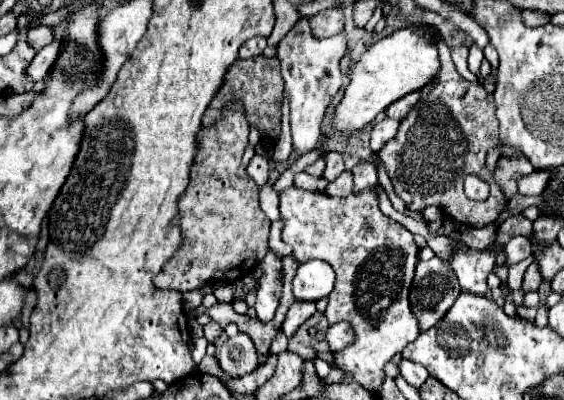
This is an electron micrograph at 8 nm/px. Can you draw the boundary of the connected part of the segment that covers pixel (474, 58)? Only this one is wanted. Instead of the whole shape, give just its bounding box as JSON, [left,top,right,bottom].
[468,44,484,76]

